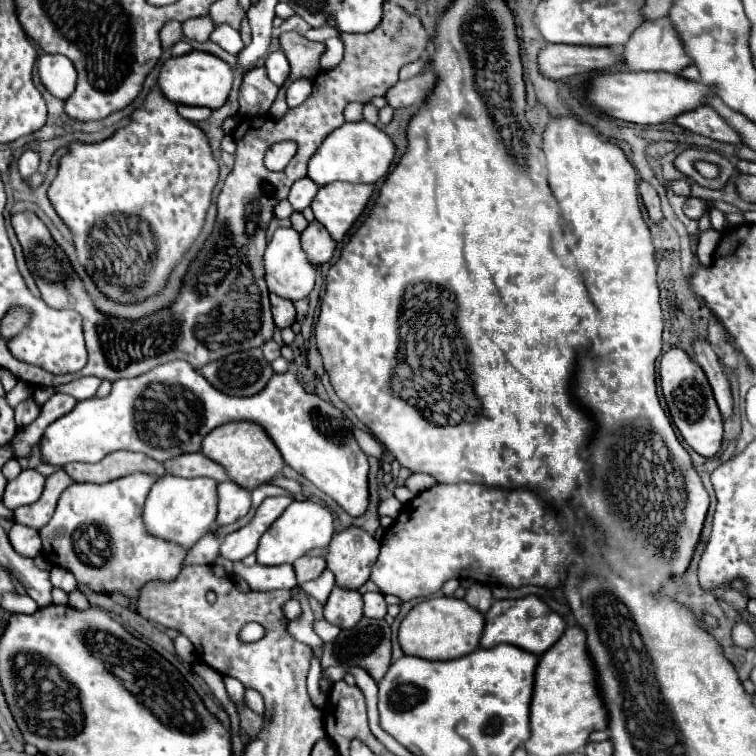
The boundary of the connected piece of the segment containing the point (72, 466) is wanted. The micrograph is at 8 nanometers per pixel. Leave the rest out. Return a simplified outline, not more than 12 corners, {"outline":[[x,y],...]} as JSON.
{"outline":[[116,451],[102,461],[68,463],[76,483],[108,483],[142,471],[156,477],[164,467],[148,455]]}

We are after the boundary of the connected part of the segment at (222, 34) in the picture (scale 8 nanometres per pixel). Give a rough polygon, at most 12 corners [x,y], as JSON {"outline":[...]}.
{"outline":[[230,25],[212,31],[210,41],[238,55],[244,49],[240,33]]}

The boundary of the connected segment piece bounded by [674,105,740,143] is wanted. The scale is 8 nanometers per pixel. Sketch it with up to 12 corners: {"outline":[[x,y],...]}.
{"outline":[[706,105],[674,123],[714,141],[740,143],[736,131]]}

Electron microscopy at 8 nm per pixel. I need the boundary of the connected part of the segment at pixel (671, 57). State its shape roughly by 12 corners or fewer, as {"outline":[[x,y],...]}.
{"outline":[[668,19],[642,23],[622,51],[628,71],[680,73],[690,59]]}

